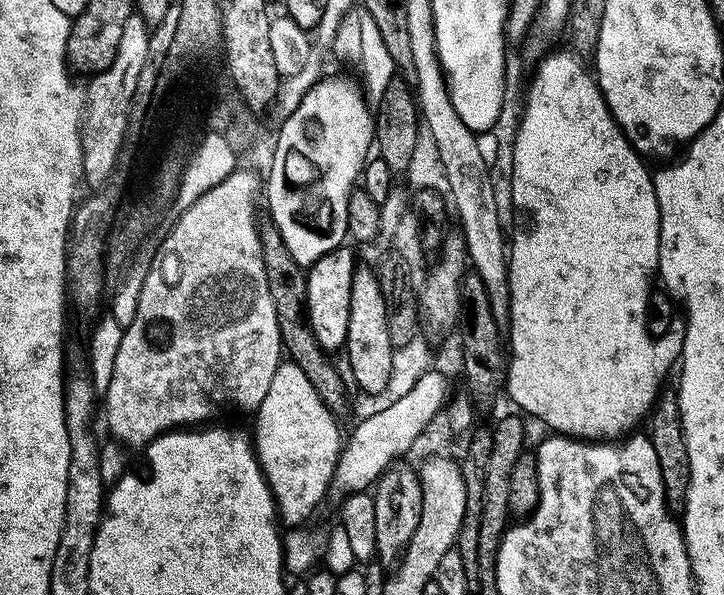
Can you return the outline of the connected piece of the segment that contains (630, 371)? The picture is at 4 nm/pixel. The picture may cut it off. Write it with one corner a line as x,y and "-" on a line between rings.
575,51
556,52
545,55
535,65
536,77
532,85
527,85
523,113
515,129
516,141
512,144
512,204
516,207
516,229
510,232
508,252
508,285
512,303
512,357
506,360
506,396
517,404
521,413
533,416
544,424
549,424
553,433
574,436
578,440
612,442
631,433
636,423
643,421
651,413
657,396
662,391
660,383
668,371
677,367
682,356
679,339
671,346
657,344
646,326
648,293
653,287
651,276
657,275
660,266
660,211
658,198
652,185
653,173
644,165
645,157
637,152
629,142
620,123
612,117
604,93
593,73
583,64

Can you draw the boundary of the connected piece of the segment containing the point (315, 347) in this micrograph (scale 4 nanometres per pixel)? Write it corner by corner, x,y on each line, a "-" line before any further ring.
274,226
260,228
262,242
262,258
266,266
266,282
270,282
270,298
274,298
274,314
278,318
280,343
287,359
293,364
302,366
302,374
310,378
310,386
318,390
322,402
332,411
333,416
343,418
348,412
348,392
344,389
345,373
340,373
332,365
333,358
315,337
314,330
308,322
305,309
307,302
307,278
305,269
290,258
290,250
286,250
286,242
280,237
280,231

